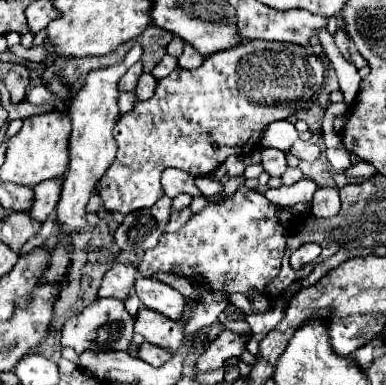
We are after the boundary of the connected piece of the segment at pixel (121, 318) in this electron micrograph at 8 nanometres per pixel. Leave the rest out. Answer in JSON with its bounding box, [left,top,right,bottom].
[61,298,133,354]

